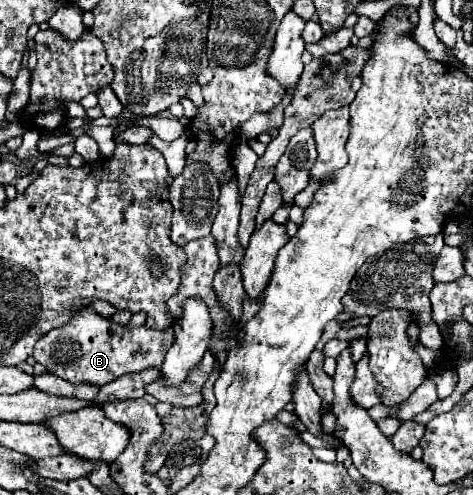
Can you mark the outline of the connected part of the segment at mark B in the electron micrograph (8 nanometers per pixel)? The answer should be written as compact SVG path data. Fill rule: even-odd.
M85 306L73 312L73 318L65 326L45 334L37 342L33 358L43 364L47 372L63 380L103 386L123 374L141 372L151 366L159 368L169 346L173 346L173 326L169 326L169 330L149 330L147 326L127 330L125 324L115 324L111 318L101 316L91 306Z

